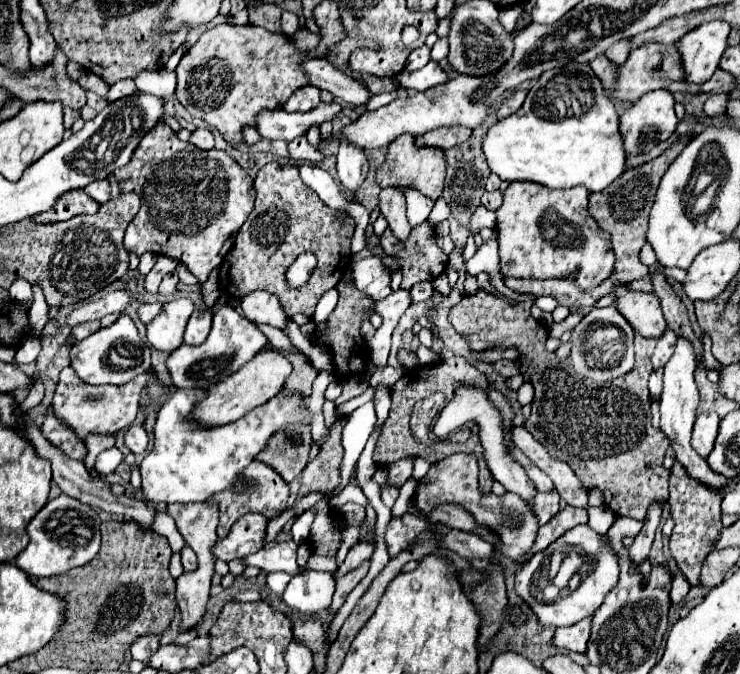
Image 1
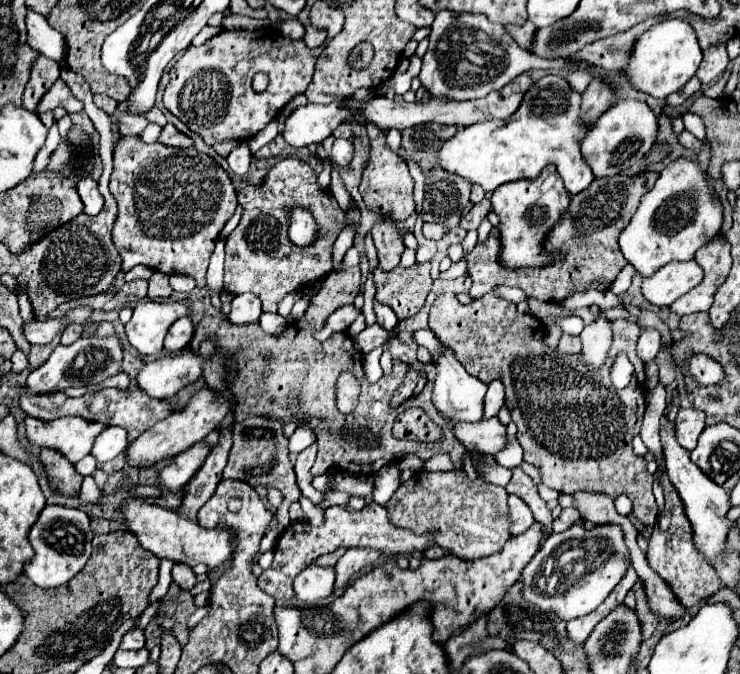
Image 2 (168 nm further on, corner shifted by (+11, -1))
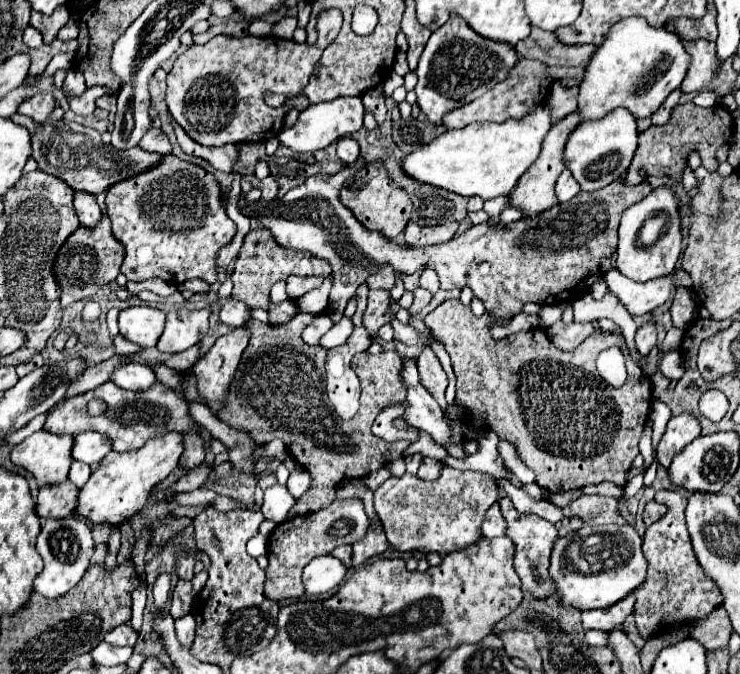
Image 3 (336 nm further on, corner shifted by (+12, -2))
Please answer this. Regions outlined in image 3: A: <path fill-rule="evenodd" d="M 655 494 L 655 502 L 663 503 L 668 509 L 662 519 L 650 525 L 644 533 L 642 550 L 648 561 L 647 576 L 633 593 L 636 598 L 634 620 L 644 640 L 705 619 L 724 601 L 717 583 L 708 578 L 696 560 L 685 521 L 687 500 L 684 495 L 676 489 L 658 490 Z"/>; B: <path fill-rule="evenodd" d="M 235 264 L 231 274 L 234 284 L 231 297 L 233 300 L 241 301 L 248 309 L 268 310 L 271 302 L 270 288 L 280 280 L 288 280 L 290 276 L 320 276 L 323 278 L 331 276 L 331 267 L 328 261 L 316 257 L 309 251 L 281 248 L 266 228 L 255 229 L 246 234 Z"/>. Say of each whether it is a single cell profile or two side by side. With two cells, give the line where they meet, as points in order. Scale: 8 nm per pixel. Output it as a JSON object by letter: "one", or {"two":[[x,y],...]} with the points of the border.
{"A":"one","B":"one"}

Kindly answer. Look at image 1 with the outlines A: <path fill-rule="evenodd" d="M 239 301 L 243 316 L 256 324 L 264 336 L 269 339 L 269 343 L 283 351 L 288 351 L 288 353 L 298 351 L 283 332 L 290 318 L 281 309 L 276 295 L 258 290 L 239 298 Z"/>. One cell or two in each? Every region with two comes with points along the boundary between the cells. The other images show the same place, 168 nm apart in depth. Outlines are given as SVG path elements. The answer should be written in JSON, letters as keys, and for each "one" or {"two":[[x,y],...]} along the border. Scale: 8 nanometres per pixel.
{"A":{"two":[[256,324],[265,322],[282,330]]}}

